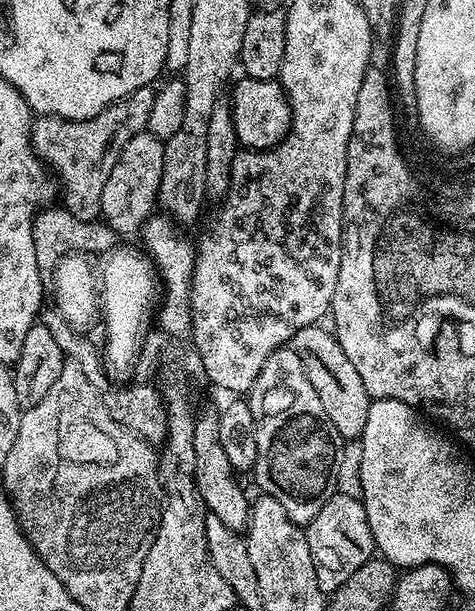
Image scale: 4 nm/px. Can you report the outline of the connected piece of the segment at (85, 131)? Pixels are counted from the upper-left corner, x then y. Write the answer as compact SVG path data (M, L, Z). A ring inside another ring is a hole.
M152 86L144 87L126 99L112 103L106 111L90 119L57 119L54 115L46 115L32 120L33 150L46 164L57 159L57 163L61 163L61 171L73 171L73 175L64 177L69 179L69 202L65 207L76 218L85 222L101 219L101 202L107 177L111 177L111 169L115 169L115 161L119 161L123 145L148 128L154 94ZM77 171L89 171L89 183L85 183L85 175L77 175Z

